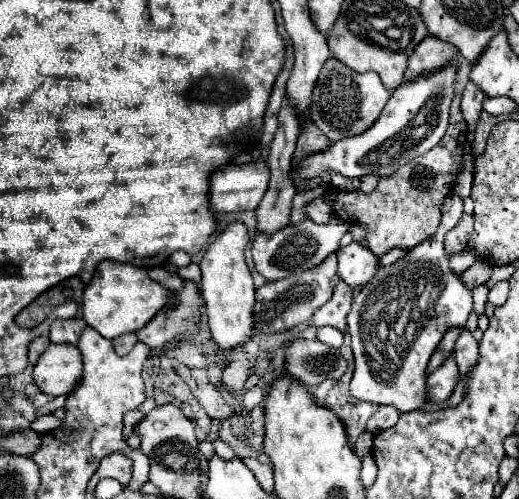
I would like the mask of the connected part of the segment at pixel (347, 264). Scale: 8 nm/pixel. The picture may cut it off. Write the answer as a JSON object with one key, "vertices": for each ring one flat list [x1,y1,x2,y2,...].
{"vertices":[[360,242,338,250,338,276,352,288,364,286,378,270,378,256]]}

